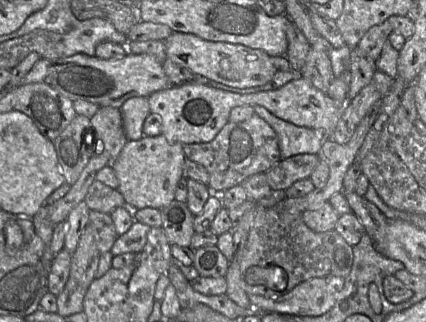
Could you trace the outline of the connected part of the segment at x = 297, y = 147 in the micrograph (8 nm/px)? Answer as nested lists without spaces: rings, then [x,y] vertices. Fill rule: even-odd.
[[[253,106],[256,114],[269,123],[280,139],[282,159],[299,154],[318,154],[326,140],[323,131],[297,126],[285,121],[262,106]]]

